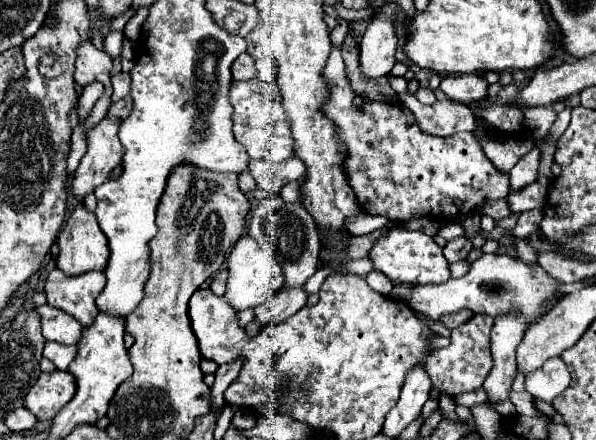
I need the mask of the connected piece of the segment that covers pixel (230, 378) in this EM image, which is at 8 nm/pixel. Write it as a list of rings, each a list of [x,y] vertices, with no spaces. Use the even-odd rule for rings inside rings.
[[[236,359],[236,361],[230,361],[230,363],[220,365],[218,371],[216,371],[216,381],[212,385],[212,401],[214,401],[212,409],[218,411],[218,415],[220,415],[220,411],[226,405],[224,391],[230,387],[230,383],[234,383],[238,379],[238,375],[242,371],[242,365],[244,365],[244,361],[242,359]]]

